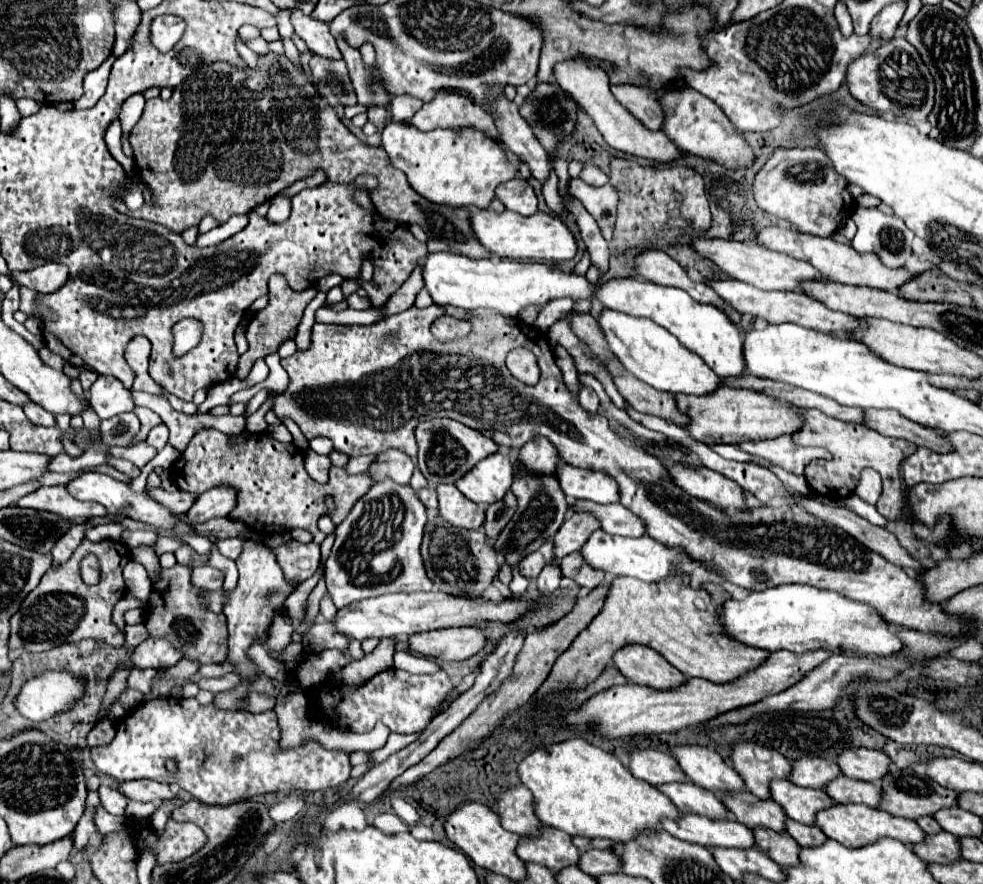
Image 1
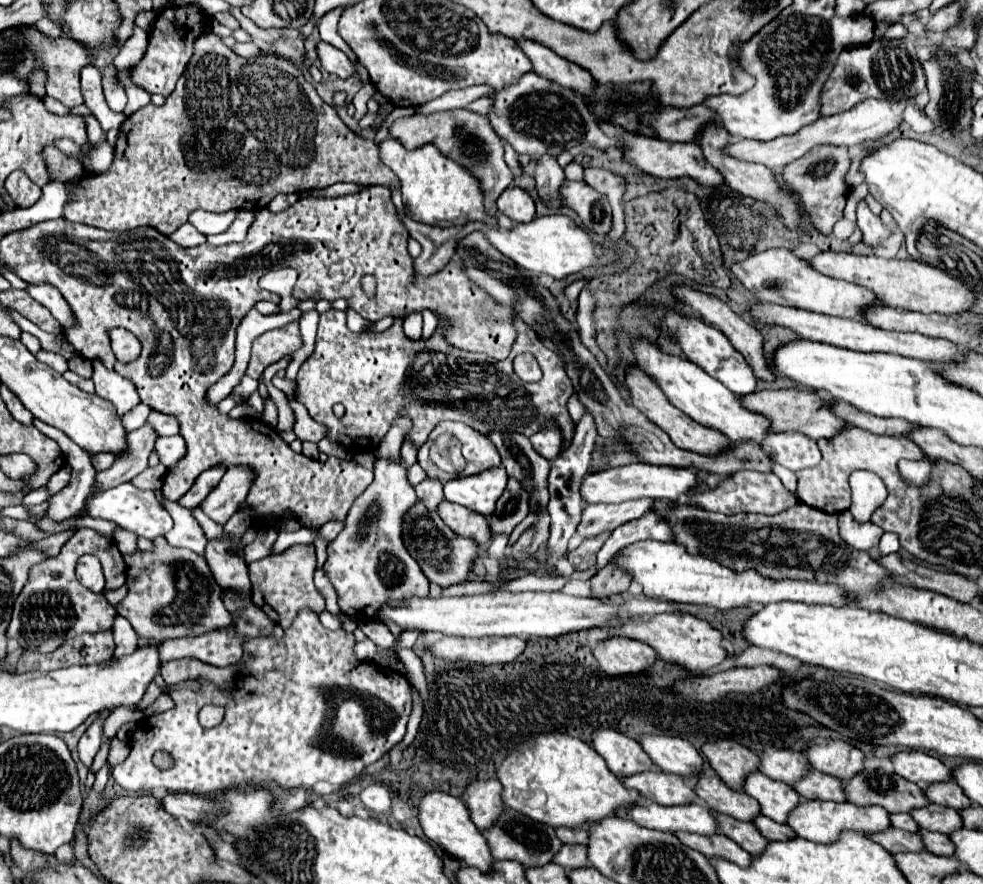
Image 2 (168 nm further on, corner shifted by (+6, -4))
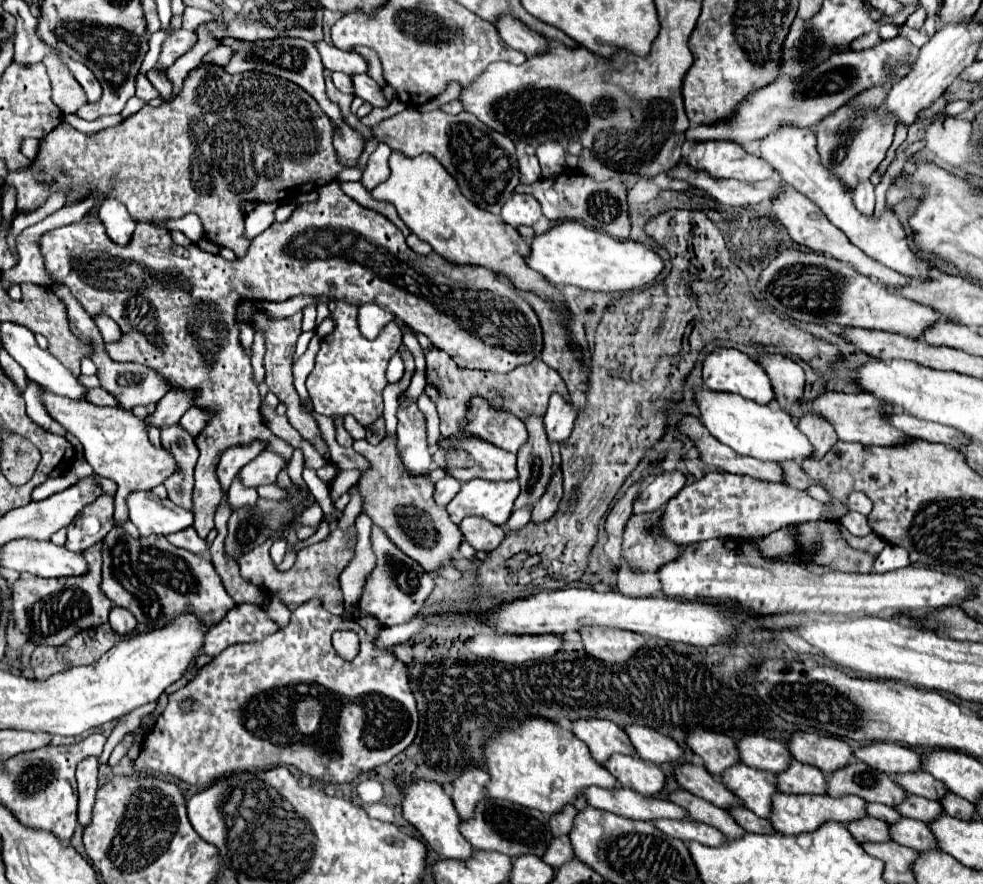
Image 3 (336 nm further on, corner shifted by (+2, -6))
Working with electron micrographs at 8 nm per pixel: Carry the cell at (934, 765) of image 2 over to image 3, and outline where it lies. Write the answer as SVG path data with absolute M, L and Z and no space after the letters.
M870 742L862 748L856 748L854 758L890 776L900 774L900 772L920 770L920 756L914 750L894 744L894 742Z

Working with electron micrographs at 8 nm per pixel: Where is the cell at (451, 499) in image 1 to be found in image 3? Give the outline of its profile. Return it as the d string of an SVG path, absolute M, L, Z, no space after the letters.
M482 518L462 520L460 530L474 550L484 550L484 552L496 550L502 544L504 534L506 534L502 526L490 524L488 520L482 520Z

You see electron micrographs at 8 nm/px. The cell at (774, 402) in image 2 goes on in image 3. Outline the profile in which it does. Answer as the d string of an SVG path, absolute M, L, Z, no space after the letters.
M824 392L814 402L810 402L810 406L816 414L822 414L826 420L830 420L830 424L836 428L838 438L844 442L862 442L870 446L900 446L912 440L910 436L906 436L904 432L898 432L896 428L890 428L890 424L882 420L882 412L888 412L886 404L882 404L882 400L866 392L860 392L860 394Z

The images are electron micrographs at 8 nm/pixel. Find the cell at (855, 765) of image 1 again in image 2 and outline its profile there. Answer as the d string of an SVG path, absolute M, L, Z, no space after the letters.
M818 738L810 742L810 746L806 748L806 754L814 770L840 778L844 782L848 782L860 770L864 770L862 750L858 750L852 744L846 744L844 740Z

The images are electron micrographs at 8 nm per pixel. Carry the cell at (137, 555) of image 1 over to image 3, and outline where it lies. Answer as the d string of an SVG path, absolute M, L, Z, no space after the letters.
M44 390L44 402L46 402L50 416L58 420L66 428L66 432L74 434L82 442L86 460L94 468L94 472L118 484L118 492L114 496L114 506L116 506L114 520L116 522L128 520L128 512L126 512L128 492L152 490L154 486L170 478L174 472L178 472L178 464L174 456L164 446L154 446L150 442L144 422L136 418L130 410L96 406L90 402L76 402L76 400L56 396L48 390Z

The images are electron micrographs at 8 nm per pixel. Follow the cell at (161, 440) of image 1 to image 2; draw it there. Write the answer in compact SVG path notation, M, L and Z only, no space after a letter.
M152 410L152 412L150 412L150 418L148 418L148 424L150 424L150 428L152 428L158 436L178 434L178 422L176 422L176 418L170 418L170 416L162 414L162 412Z

